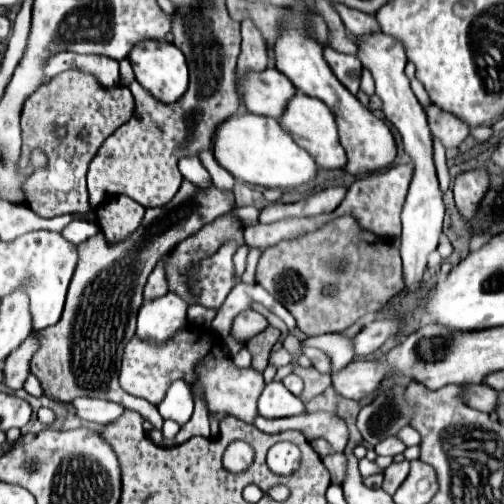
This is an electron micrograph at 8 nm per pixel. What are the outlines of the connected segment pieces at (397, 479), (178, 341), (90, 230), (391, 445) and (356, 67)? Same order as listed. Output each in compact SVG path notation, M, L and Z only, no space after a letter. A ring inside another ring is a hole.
M404 460L404 462L392 462L386 470L384 470L384 484L382 484L382 490L386 490L388 494L394 494L398 490L398 486L406 480L410 472L410 462Z
M186 322L186 330L174 334L172 342L162 342L162 346L142 342L138 336L126 344L118 382L128 394L144 398L150 404L160 404L174 380L188 382L192 394L202 396L212 414L230 414L246 424L252 424L258 416L258 398L264 390L262 374L254 368L238 368L212 328L200 330L200 326Z
M74 220L74 222L70 222L70 224L62 230L62 234L64 234L70 242L74 242L74 244L84 242L86 238L90 238L90 236L94 236L94 234L98 234L98 232L100 232L100 226L98 226L96 222L84 222L84 220Z
M394 436L386 438L386 440L382 440L378 444L378 456L396 456L396 454L400 454L404 450L406 450L404 442L400 438L394 438Z
M332 48L324 50L324 58L330 64L330 68L336 74L336 78L352 94L356 94L358 86L360 86L360 76L362 76L362 64L360 64L360 60L356 56L350 56L350 54L340 54L340 52L332 50Z

